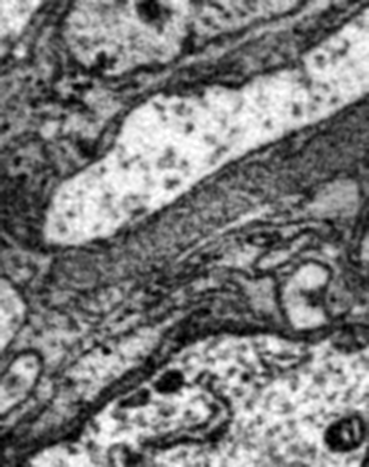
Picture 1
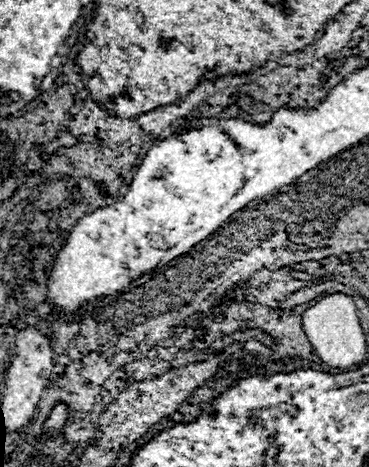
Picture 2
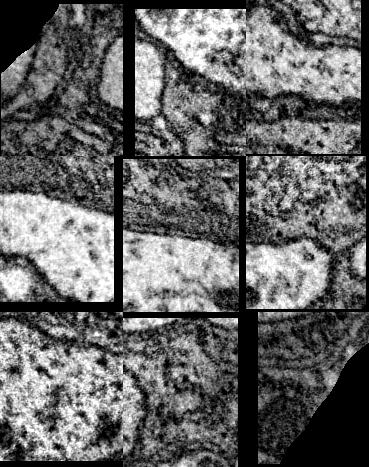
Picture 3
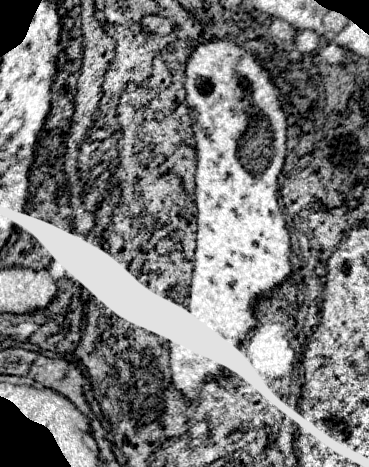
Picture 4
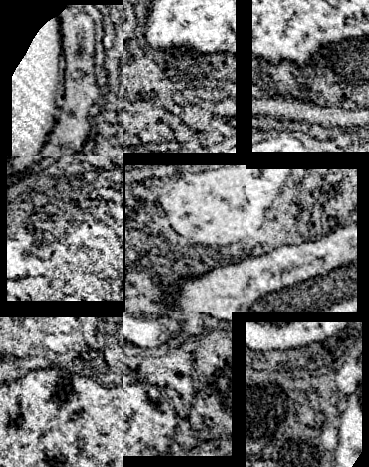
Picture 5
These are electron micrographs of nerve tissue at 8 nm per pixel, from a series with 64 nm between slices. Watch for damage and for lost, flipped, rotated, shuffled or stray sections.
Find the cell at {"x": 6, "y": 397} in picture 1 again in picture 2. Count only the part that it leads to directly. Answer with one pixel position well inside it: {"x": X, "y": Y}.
{"x": 57, "y": 419}

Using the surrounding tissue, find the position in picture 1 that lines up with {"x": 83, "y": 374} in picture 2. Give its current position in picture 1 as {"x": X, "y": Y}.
{"x": 49, "y": 336}

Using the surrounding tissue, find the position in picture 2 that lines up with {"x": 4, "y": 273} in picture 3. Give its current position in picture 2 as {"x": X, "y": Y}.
{"x": 275, "y": 105}

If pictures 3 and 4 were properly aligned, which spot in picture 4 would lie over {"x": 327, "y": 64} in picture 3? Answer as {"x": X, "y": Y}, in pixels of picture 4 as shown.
{"x": 30, "y": 56}

